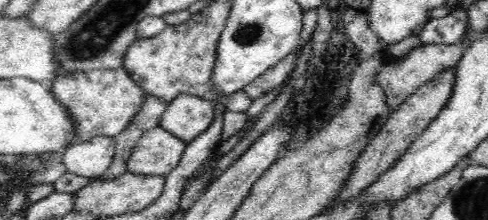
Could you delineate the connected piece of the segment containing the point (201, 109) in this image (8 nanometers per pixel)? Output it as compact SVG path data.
M180 93L166 107L159 126L186 143L202 134L214 118L213 103L186 93Z

